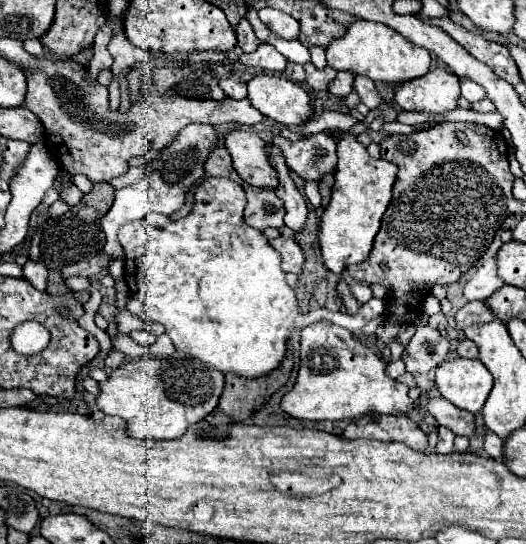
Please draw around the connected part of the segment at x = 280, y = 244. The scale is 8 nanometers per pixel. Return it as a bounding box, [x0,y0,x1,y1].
[270,236,304,274]

